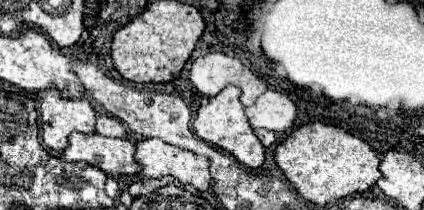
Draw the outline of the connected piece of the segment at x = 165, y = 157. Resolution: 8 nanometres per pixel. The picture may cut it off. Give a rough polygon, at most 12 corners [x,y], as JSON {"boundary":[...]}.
{"boundary":[[158,138],[136,142],[140,172],[210,190],[208,160]]}

